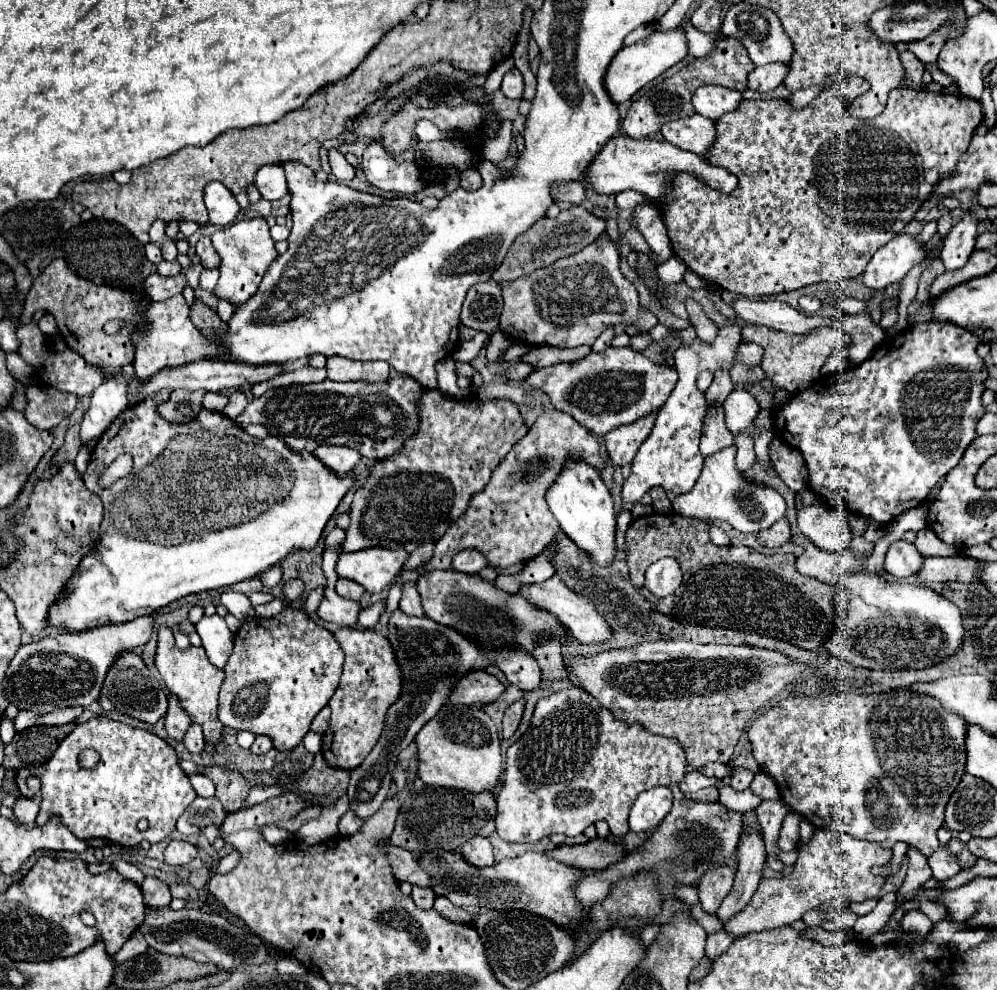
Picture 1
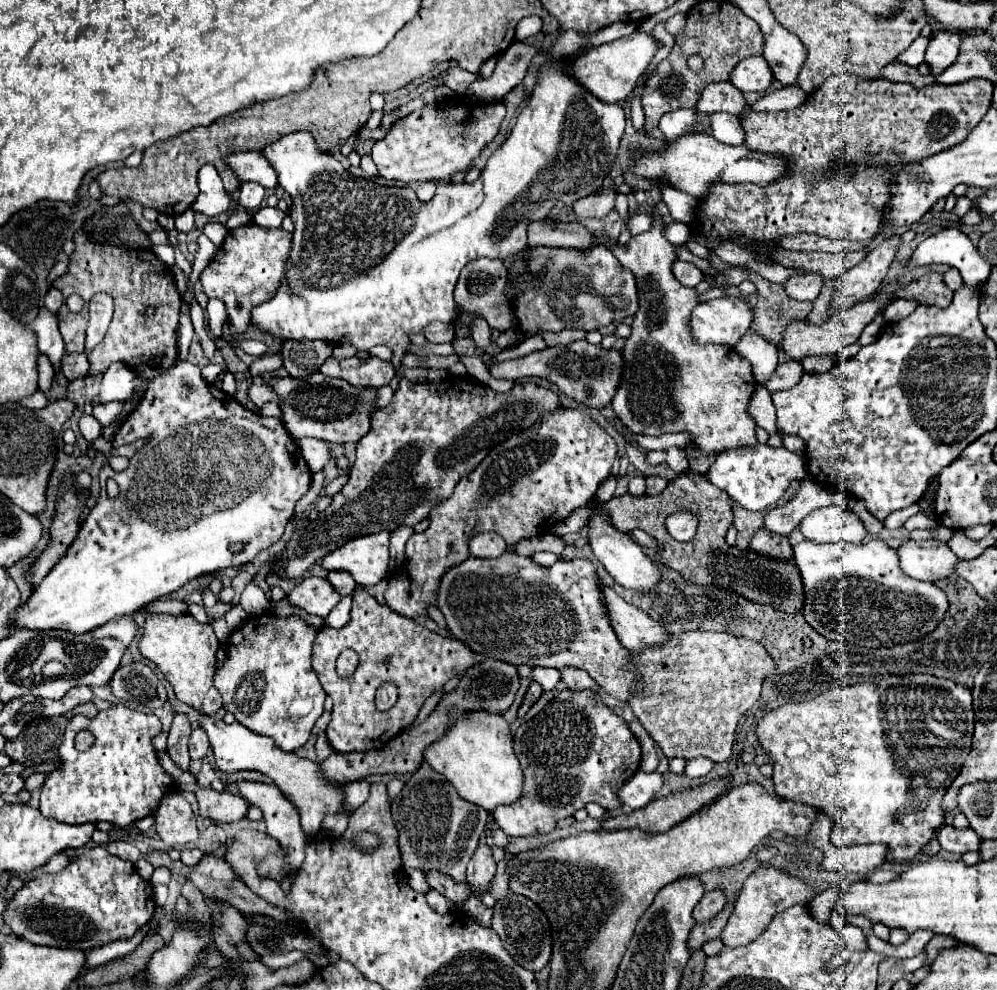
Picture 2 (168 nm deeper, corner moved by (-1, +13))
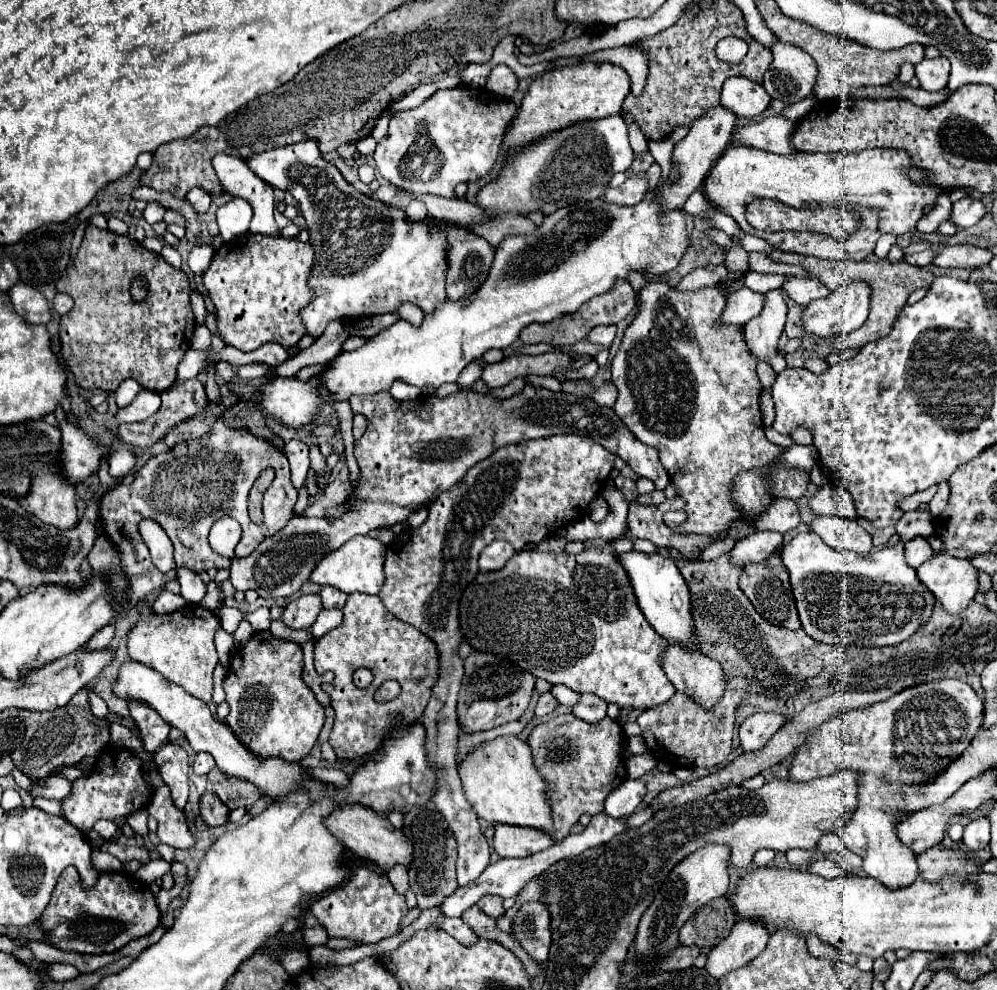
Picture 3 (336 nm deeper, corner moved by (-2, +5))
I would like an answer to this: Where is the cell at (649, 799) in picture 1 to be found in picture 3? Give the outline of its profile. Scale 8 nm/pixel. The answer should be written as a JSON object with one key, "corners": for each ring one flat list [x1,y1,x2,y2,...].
{"corners":[[628,779,610,793,610,797,604,803,604,811,610,813,612,817,628,817,638,809,644,795,646,795,644,783]]}

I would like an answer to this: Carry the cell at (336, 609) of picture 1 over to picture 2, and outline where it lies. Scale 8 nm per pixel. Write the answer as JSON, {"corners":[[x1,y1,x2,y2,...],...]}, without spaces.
{"corners":[[307,577,287,595,287,599,293,605,297,605,313,615,327,617,331,613,331,609,337,607,337,603,341,601,341,595,333,589,333,585,327,579]]}

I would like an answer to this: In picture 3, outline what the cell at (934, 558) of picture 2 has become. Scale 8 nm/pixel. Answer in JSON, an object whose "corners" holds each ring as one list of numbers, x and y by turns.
{"corners":[[932,555,918,569,918,579,940,601,946,613,962,613,978,593,978,569,950,555]]}

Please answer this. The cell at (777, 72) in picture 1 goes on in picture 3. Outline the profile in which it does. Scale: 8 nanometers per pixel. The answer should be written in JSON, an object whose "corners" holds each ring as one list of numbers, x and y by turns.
{"corners":[[730,77,720,91,720,105,736,113,740,119,752,119,760,115,770,103,770,95,762,85,746,81,744,77]]}

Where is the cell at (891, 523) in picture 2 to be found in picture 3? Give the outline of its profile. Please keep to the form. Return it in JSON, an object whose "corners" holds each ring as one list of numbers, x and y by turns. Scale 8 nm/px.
{"corners":[[924,509,902,513,902,517,896,523,896,533,900,537,900,543,882,547,868,555,858,555,854,551,836,551,812,531,798,533,792,541,782,545,780,555,782,555,782,563,790,573,790,585,802,621,802,629,812,639,828,645,838,643,838,645,858,645,858,647,886,647,910,639,910,635,916,633,924,625,924,621,930,619,934,609,934,595,918,581,916,571,904,561,902,543,914,537,928,535,930,523,932,517]]}

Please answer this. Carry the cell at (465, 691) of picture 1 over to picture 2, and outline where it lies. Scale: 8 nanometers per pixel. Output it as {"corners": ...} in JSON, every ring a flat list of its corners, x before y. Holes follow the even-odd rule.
{"corners":[[361,585,353,593,353,607,349,615,349,623,341,629,329,625,319,629,313,647,313,669,317,671,325,693,333,699,331,723,327,727,331,747,339,753,365,753,383,749,391,739,395,739,397,733,413,723,423,703,437,689,453,677,465,675,465,671,477,665,477,659,461,641,437,635,417,625,413,619,379,605],[343,649,353,649,359,655,359,667,349,679,341,679,335,673,335,661],[385,683,393,683,397,687,399,699,389,711,377,711,375,691]]}

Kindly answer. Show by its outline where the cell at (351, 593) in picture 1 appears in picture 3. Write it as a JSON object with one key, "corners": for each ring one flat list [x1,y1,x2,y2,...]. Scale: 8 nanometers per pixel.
{"corners":[[330,585,328,587,322,587,320,591,320,599,322,599,322,607,324,609,342,609,342,605,346,603,346,593,338,591,338,589,332,589]]}

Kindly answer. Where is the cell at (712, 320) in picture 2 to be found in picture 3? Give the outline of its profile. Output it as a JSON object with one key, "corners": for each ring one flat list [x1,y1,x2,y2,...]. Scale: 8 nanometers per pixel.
{"corners":[[742,287,742,289,728,295,728,303,726,303,726,309,720,317,720,323,744,325,762,311,764,301,766,301,766,297,762,293]]}

